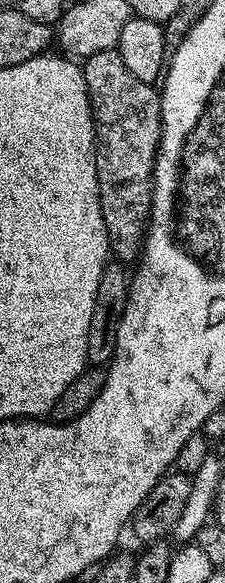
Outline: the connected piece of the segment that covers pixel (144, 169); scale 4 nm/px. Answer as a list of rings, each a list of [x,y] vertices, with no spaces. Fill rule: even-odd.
[[[113,48],[100,50],[85,57],[81,69],[94,119],[94,140],[98,143],[96,174],[102,217],[110,239],[110,250],[119,261],[137,261],[146,235],[146,222],[150,218],[150,199],[154,189],[154,159],[162,137],[162,98],[155,85],[140,82],[140,78],[135,78],[130,73],[128,66],[124,66],[124,58],[120,58],[120,54]]]

